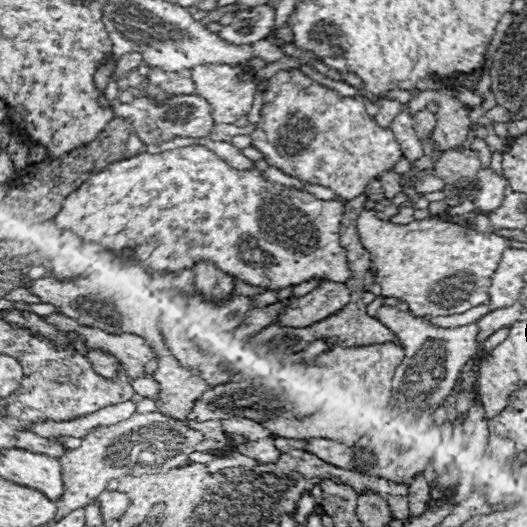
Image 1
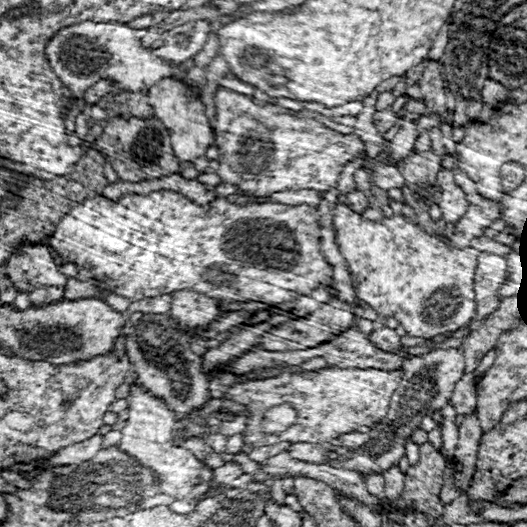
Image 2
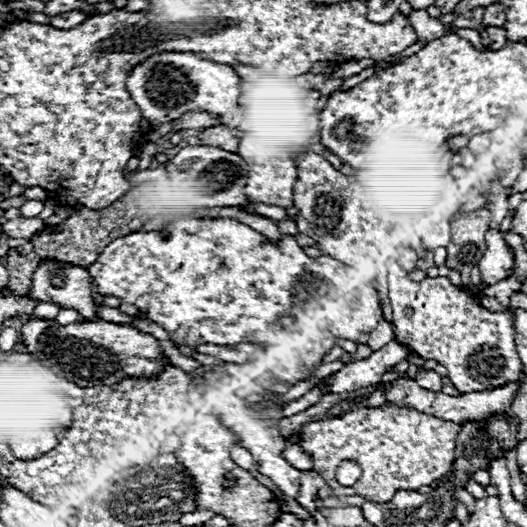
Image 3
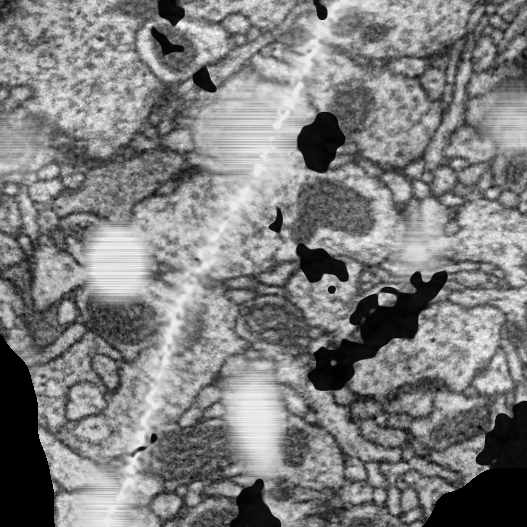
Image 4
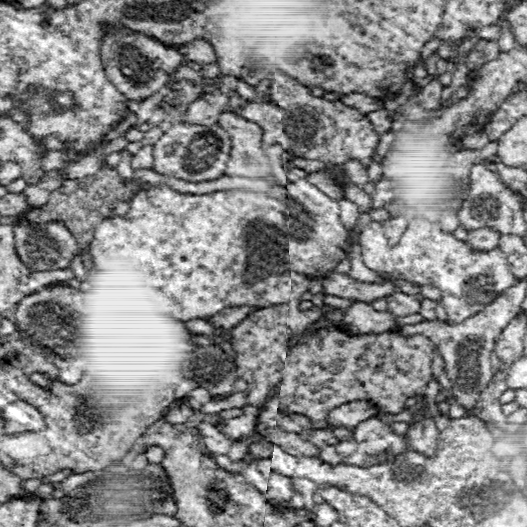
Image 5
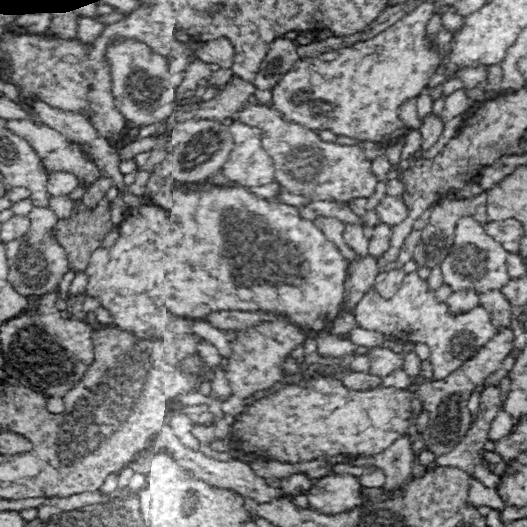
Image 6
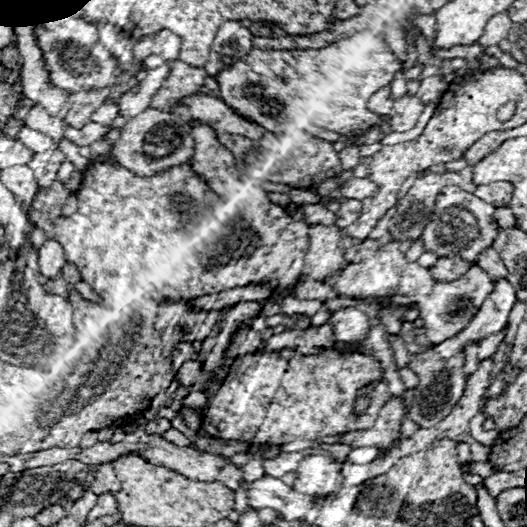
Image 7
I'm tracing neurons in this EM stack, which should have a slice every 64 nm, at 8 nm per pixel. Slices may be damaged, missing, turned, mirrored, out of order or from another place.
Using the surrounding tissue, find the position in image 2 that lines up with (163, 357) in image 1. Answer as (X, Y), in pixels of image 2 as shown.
(130, 380)

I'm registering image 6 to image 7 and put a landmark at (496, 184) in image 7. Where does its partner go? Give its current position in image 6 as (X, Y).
(509, 222)

